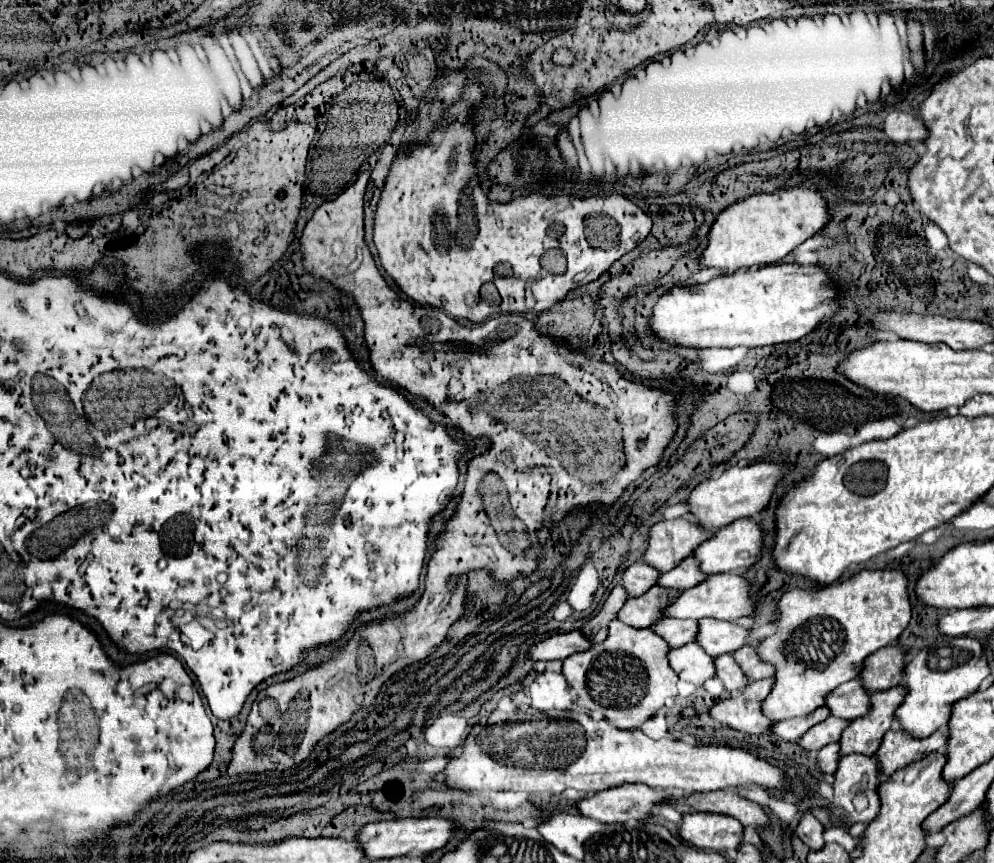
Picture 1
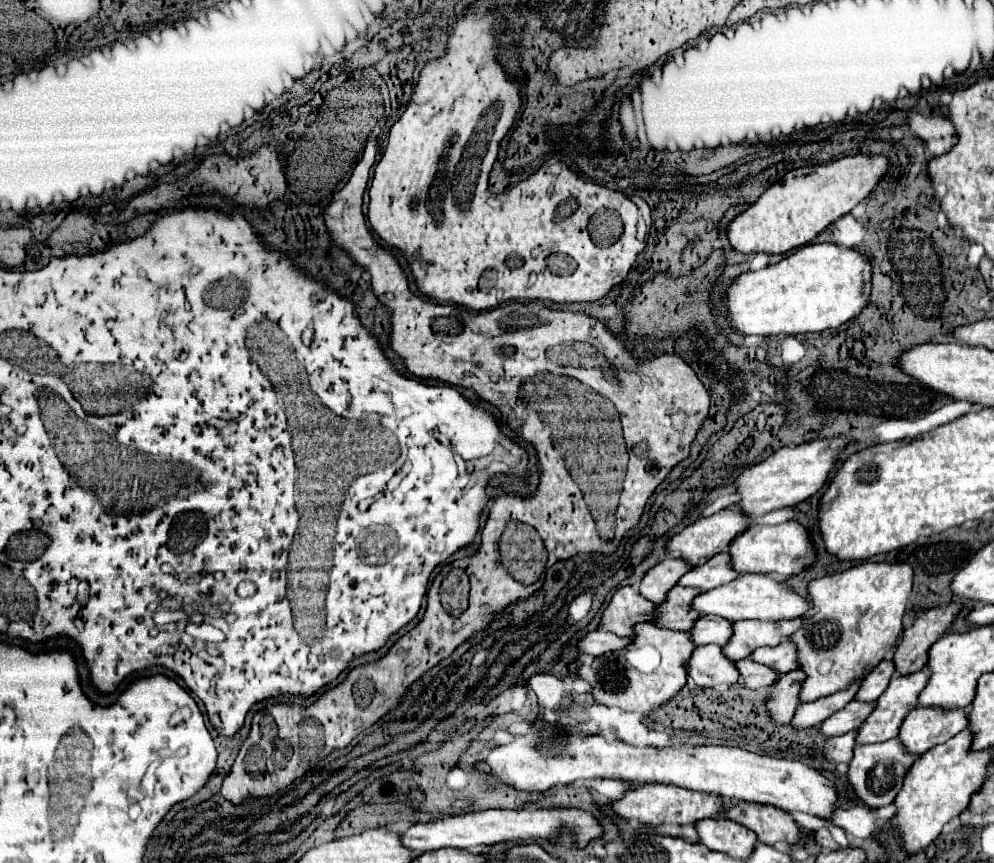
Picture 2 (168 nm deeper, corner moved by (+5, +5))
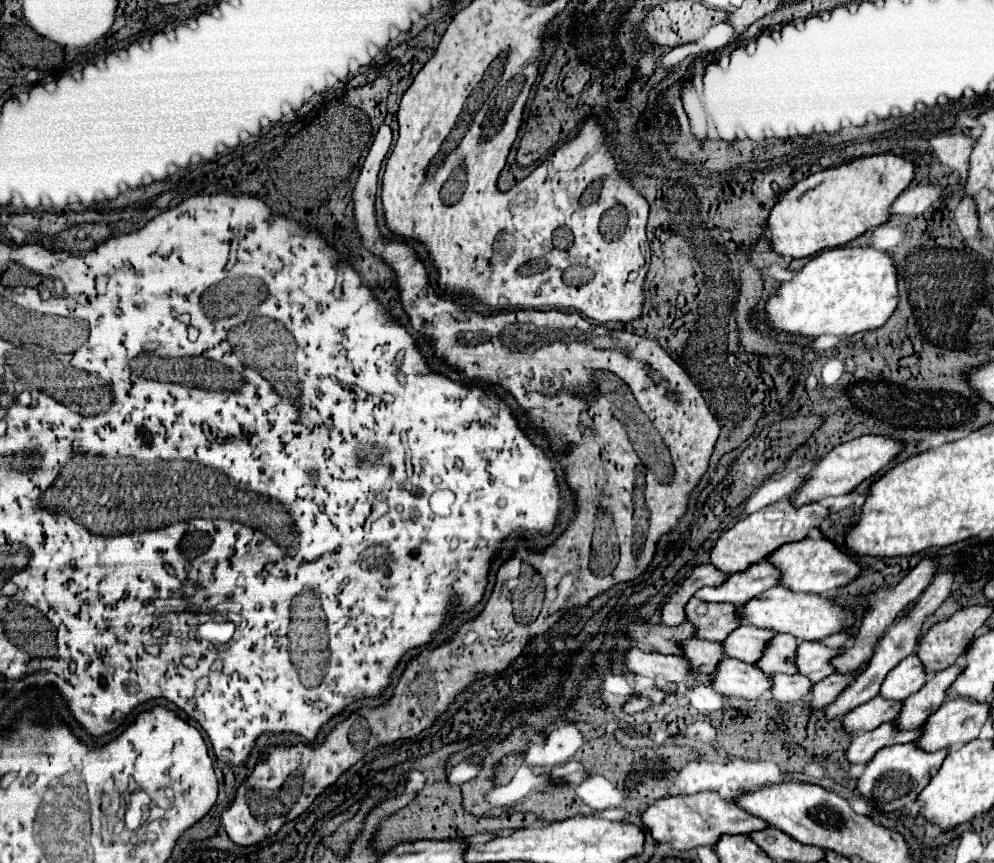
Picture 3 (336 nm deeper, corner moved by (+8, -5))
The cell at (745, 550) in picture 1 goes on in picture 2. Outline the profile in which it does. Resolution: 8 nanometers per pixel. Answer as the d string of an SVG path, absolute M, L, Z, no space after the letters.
M787 521L781 525L753 525L731 543L729 553L733 559L733 569L739 573L773 573L783 577L793 577L809 569L817 559L817 549L809 537L809 531L797 521Z

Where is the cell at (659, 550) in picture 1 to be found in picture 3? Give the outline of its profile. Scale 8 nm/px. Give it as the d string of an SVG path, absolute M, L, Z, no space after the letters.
M782 499L768 506L768 515L766 515L766 511L756 511L756 513L748 515L746 519L738 521L734 527L722 531L710 549L710 563L722 573L734 573L734 571L746 569L750 563L756 563L764 557L768 557L768 553L772 553L780 545L804 539L808 529L820 527L820 523L826 517L828 517L828 509L820 507L818 503L792 507L788 499Z

